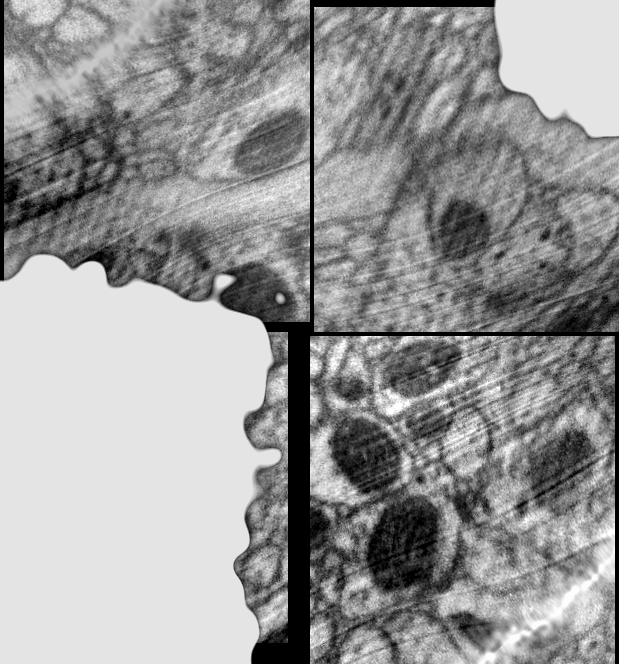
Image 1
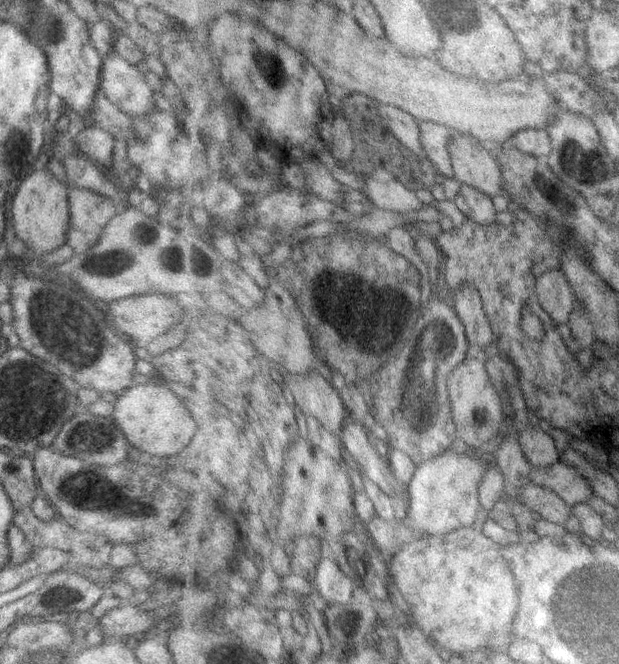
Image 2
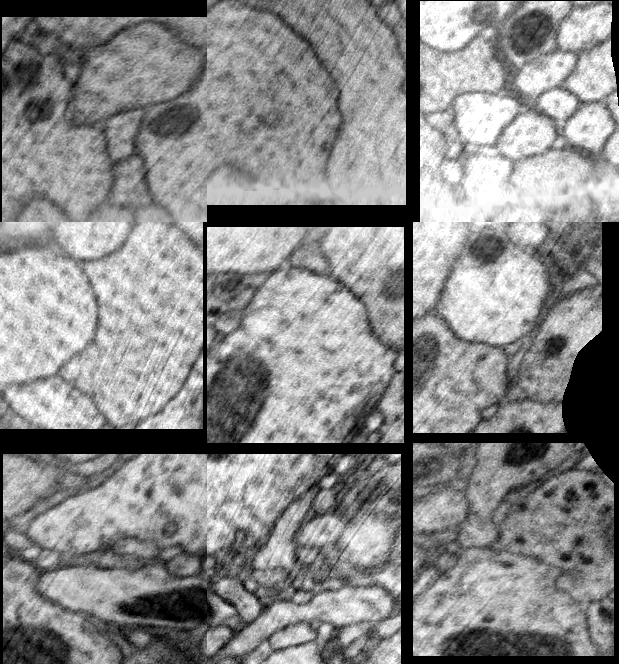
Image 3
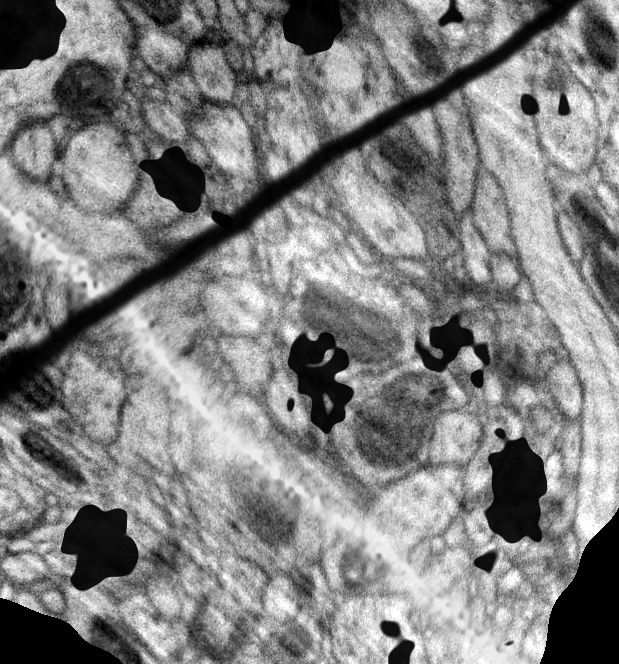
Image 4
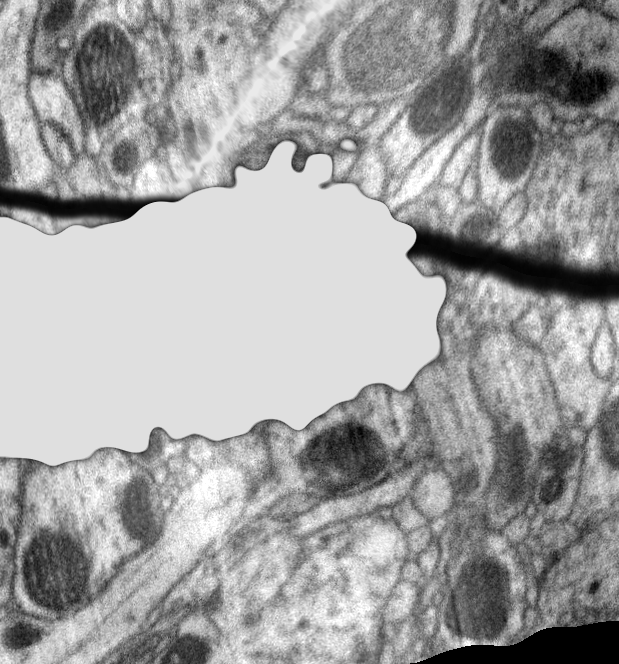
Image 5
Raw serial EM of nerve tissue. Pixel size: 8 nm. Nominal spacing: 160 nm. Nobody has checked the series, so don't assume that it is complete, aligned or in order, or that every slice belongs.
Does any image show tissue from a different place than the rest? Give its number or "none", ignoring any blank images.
3

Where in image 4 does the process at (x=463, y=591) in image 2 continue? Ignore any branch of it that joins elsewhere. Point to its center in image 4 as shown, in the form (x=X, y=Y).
(x=383, y=648)

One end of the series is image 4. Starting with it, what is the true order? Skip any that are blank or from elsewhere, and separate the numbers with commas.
4, 2, 1, 5

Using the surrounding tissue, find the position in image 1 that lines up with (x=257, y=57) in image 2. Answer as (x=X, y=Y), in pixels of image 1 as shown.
(x=249, y=151)

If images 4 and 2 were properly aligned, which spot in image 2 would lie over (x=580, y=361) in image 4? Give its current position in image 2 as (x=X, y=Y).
(x=551, y=250)

